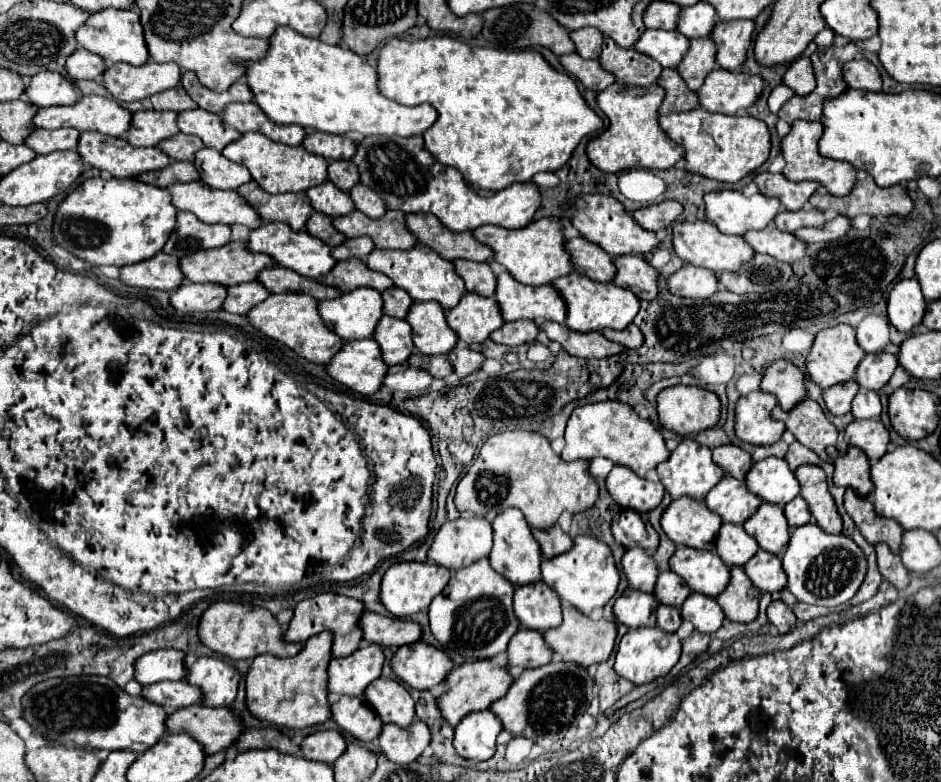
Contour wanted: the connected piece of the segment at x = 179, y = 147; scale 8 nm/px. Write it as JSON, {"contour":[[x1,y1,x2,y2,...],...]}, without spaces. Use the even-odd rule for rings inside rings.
{"contour":[[177,134,173,138,167,138,163,142,157,144,165,154,169,154,175,160,195,160,195,150,203,148,203,142,195,136,187,136,187,134]]}

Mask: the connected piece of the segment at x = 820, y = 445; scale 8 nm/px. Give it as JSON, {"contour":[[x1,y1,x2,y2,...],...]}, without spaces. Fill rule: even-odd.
{"contour":[[805,398,793,410,789,410,785,426,797,442,811,448,823,460,829,460,825,448,837,442,837,428,827,420,825,412,815,400]]}

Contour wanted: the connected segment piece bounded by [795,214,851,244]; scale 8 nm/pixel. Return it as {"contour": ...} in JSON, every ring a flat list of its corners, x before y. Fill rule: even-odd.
{"contour":[[837,214,833,220,825,222,819,228,799,228,795,232,795,236,801,238,803,242,807,242,807,244,813,244,813,242,831,242,835,238,841,238,849,230,851,230,851,220]]}

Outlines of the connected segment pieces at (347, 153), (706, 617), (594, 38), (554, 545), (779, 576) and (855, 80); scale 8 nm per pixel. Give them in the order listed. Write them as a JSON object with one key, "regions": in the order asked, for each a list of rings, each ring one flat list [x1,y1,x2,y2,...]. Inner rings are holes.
{"regions":[[[309,132,303,140,303,146,307,152,319,154,327,160,353,160,357,150,351,138,327,132]],[[691,594,681,606,681,618,689,620,697,632,715,634,723,626,723,610,715,602,715,598,703,594]],[[583,28,583,30,575,30,571,32,571,40,575,42,577,46,577,52,583,56,583,58,593,58,597,60,599,58,599,50,603,46,603,32,601,30,595,30,595,28]],[[551,526,547,530,533,530,535,540,541,546,541,554,543,558,555,558,567,550,571,550,573,540,559,528,559,526]],[[759,550,755,558,751,558,743,566,743,570,759,592,777,592,783,590,787,584,787,576,781,568,779,556,769,554,765,550]],[[857,58,847,62,843,66,843,78,849,88,873,90,873,92,881,90,881,74,867,58]]]}

